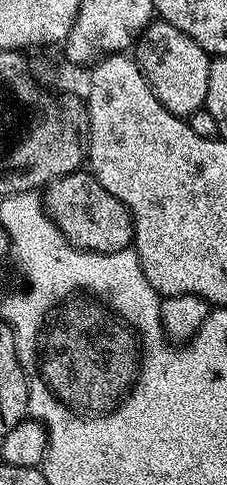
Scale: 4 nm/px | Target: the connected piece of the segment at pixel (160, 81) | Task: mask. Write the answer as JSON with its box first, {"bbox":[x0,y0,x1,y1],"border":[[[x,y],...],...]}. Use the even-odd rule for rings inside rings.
{"bbox":[134,20,210,119],"border":[[[153,20],[136,39],[134,57],[154,96],[170,113],[187,119],[195,110],[204,109],[206,87],[210,85],[210,55],[186,32],[169,22]]]}

